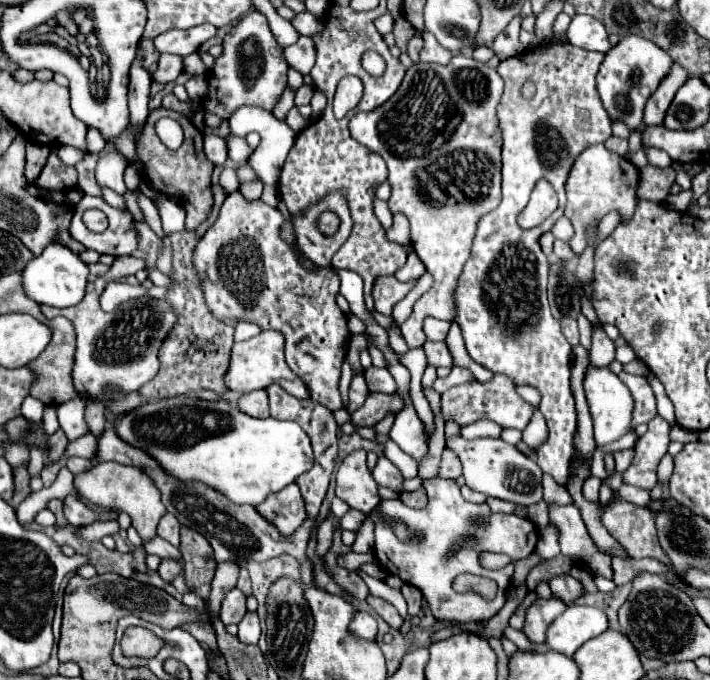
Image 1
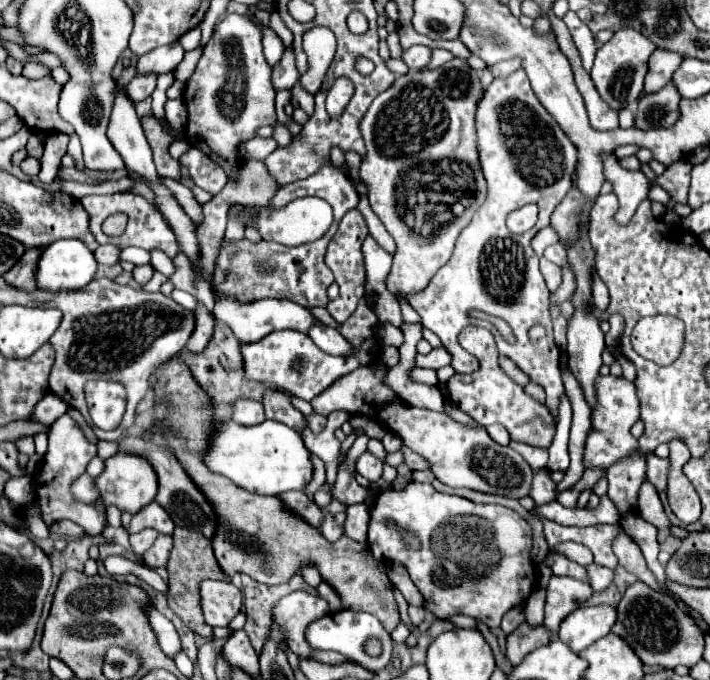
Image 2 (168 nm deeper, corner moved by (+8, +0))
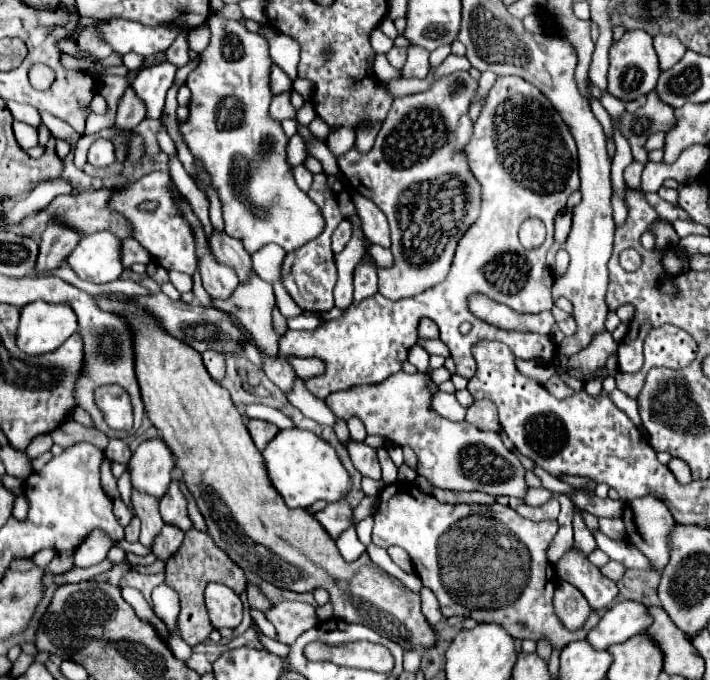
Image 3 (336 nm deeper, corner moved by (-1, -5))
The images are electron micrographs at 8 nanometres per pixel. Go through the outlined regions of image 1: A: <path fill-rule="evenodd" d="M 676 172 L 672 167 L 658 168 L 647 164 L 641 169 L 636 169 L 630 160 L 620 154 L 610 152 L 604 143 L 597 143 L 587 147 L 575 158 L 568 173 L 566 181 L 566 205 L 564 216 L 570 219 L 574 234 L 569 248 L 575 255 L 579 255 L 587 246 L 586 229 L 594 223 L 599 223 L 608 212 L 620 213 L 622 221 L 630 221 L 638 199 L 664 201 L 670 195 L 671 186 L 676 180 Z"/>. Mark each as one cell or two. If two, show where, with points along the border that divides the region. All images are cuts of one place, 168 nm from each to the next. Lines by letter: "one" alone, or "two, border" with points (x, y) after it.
A: two, border (640, 169), (637, 182), (638, 198)

